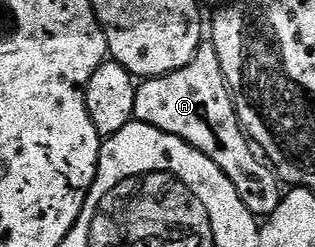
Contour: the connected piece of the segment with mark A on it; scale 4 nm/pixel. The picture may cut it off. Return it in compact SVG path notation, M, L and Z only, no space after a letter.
M203 43L188 66L172 74L143 79L137 90L134 107L137 123L156 126L212 158L238 187L244 206L248 206L255 218L269 218L275 212L282 201L284 187L277 174L262 164L261 158L250 149L250 140L242 133L243 121L238 115L236 96L228 83L226 69L220 66L220 54L216 54L213 43Z

